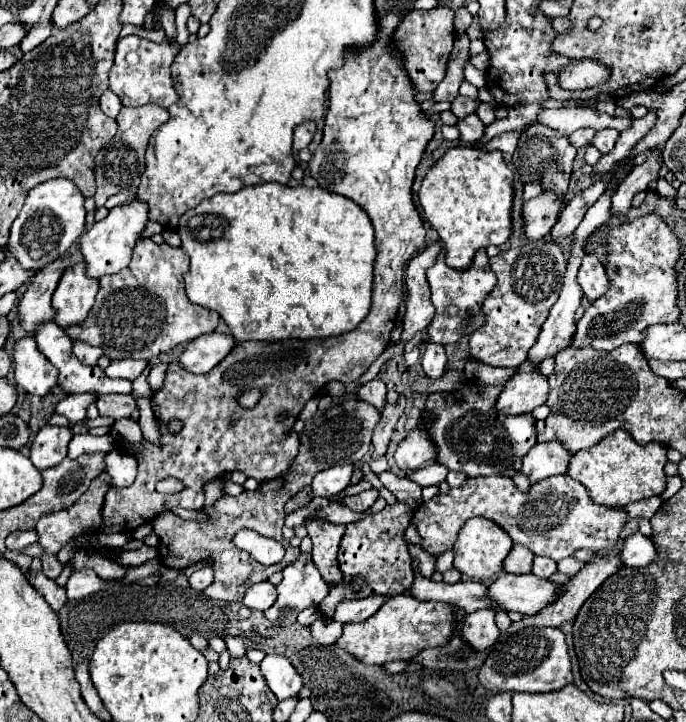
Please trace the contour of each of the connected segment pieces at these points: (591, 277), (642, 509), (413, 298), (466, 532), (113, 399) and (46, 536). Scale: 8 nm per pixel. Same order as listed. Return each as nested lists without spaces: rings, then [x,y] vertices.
[[[584,255],[582,265],[578,269],[578,285],[582,287],[584,299],[590,303],[602,297],[608,291],[608,277],[604,265],[594,255]]]
[[[653,496],[649,499],[628,504],[624,507],[627,512],[626,522],[629,522],[636,517],[643,517],[650,520],[660,508],[661,504],[662,498],[660,496]]]
[[[440,241],[428,245],[422,253],[414,255],[406,267],[406,315],[404,315],[404,333],[402,339],[410,341],[418,331],[424,331],[434,317],[426,269],[436,263],[438,253],[442,251]]]
[[[474,517],[464,523],[464,527],[458,533],[458,541],[454,545],[454,567],[472,577],[472,579],[490,579],[492,575],[502,571],[502,561],[512,549],[512,539],[508,537],[506,531],[502,531],[496,523],[484,517]]]
[[[100,395],[96,405],[100,415],[108,415],[114,419],[130,417],[130,413],[136,409],[136,401],[132,395]]]
[[[102,473],[100,477],[96,477],[92,481],[92,485],[88,487],[88,491],[80,497],[78,503],[74,503],[70,509],[64,509],[64,511],[58,511],[58,513],[50,513],[50,515],[44,515],[38,525],[36,525],[36,531],[40,535],[40,545],[44,547],[46,553],[52,553],[56,555],[68,541],[72,541],[74,537],[78,535],[86,535],[86,533],[92,533],[96,529],[100,529],[100,509],[104,505],[104,493],[112,487],[112,477],[108,473]]]

